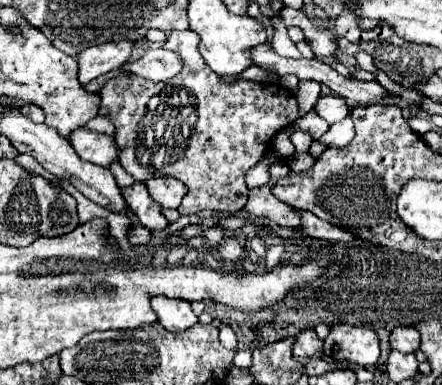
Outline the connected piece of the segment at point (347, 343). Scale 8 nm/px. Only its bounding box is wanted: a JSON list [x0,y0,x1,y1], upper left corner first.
[324,324,380,366]

